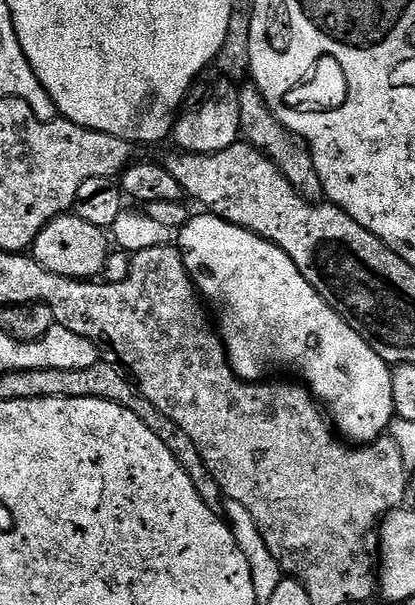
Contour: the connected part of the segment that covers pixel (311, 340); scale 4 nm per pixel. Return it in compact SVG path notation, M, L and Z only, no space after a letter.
M207 212L193 213L189 217L188 223L181 226L178 231L178 249L182 260L188 269L188 275L192 278L192 283L200 291L203 301L210 304L214 311L215 321L218 323L218 333L224 340L224 350L228 354L228 363L232 365L232 370L241 382L258 382L265 377L267 370L289 370L303 385L308 387L313 398L317 399L321 406L325 407L330 415L331 421L334 423L335 429L349 443L367 444L375 442L389 429L394 419L394 392L392 391L392 370L389 363L382 360L382 356L378 356L378 352L374 352L374 348L370 348L370 344L366 344L366 340L358 332L354 332L354 328L350 328L350 324L322 297L314 287L306 280L306 276L302 276L302 272L298 272L298 268L294 264L294 260L290 260L290 256L286 256L286 252L282 252L282 248L278 248L272 242L261 238L259 234L244 230L240 226L230 224L226 220L222 220L216 214Z

